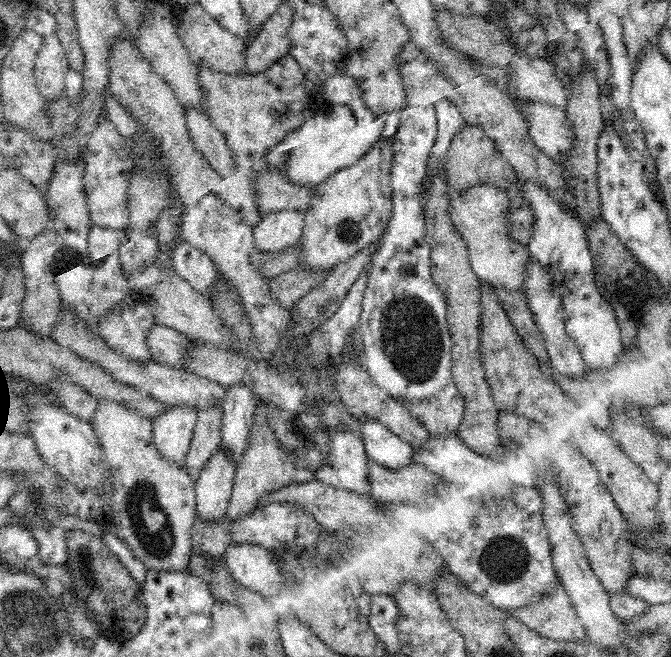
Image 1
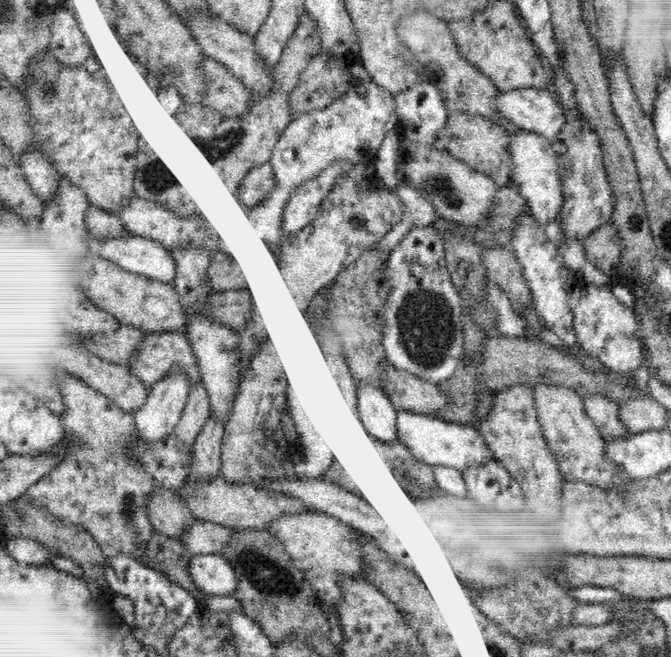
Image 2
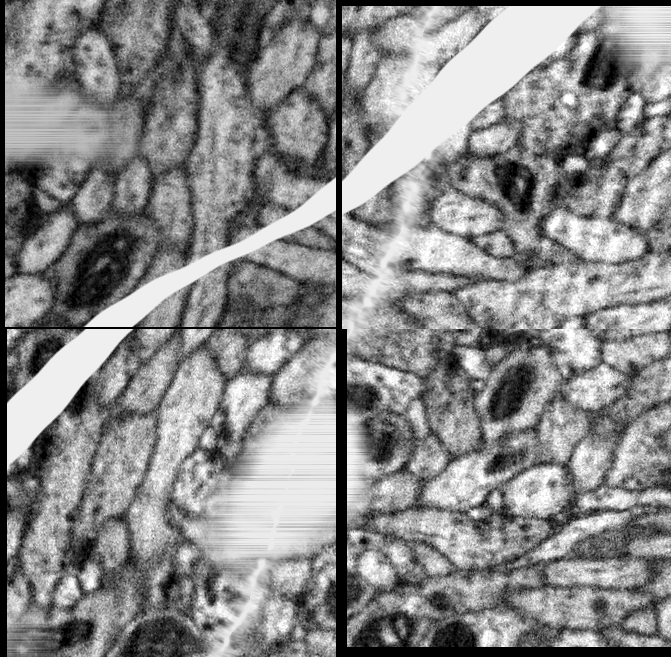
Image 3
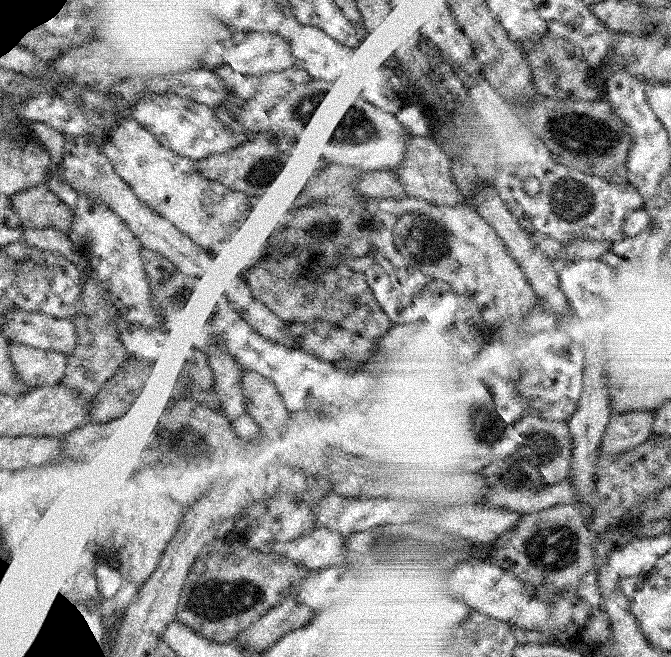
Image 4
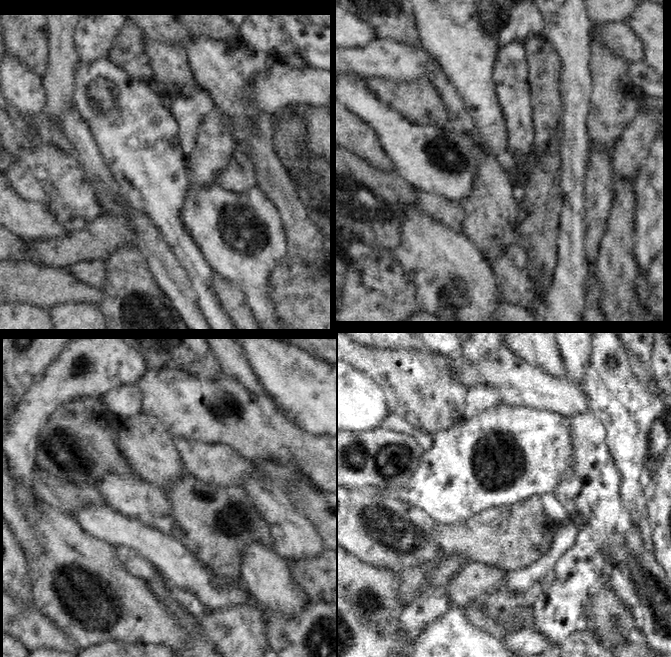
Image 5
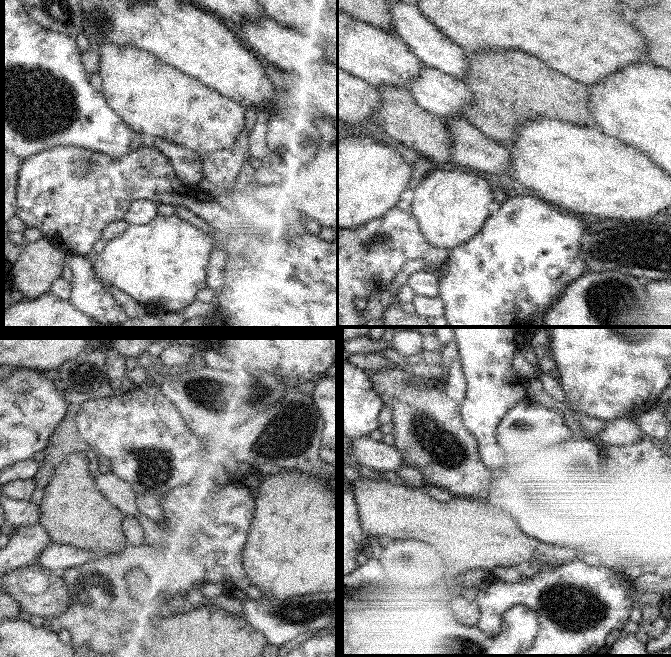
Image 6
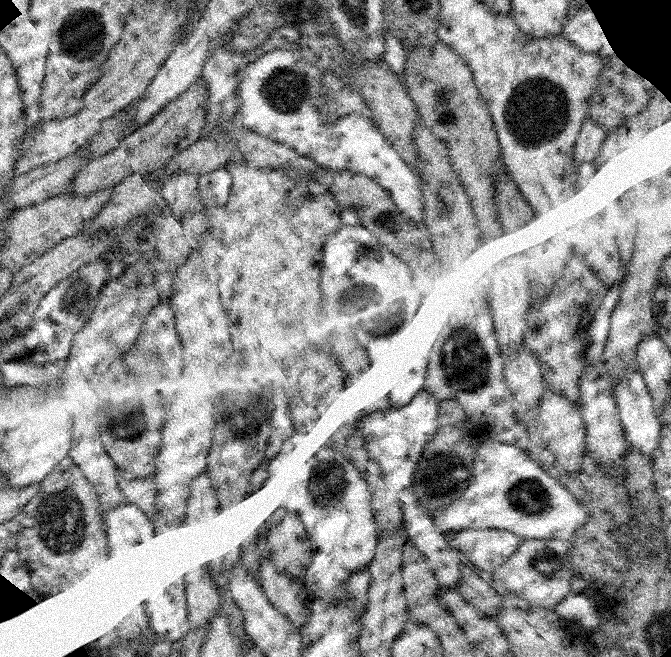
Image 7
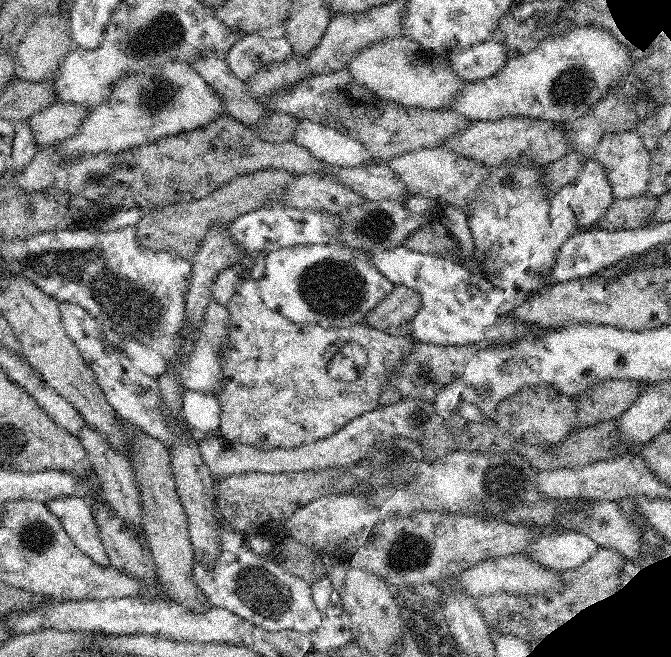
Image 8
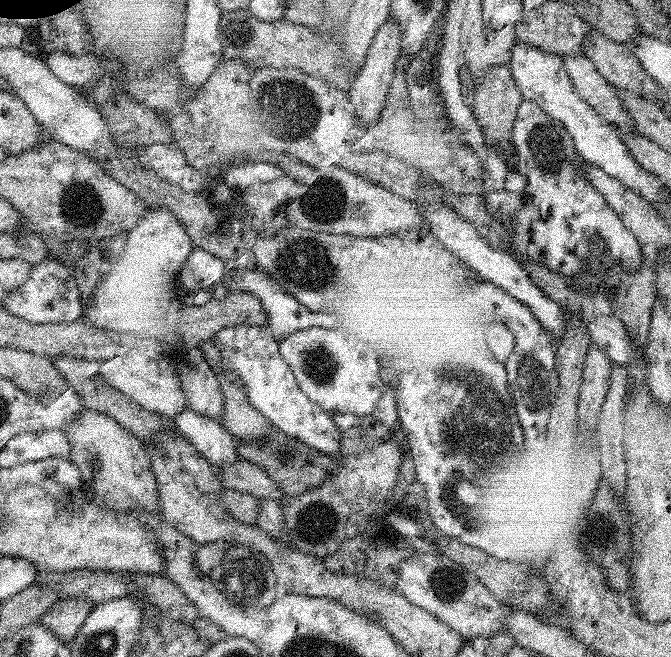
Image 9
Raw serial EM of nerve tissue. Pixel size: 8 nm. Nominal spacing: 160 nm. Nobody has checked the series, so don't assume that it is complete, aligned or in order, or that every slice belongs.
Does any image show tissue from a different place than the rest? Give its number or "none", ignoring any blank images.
6

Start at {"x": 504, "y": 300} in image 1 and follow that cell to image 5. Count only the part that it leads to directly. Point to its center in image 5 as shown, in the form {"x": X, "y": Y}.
{"x": 449, "y": 214}

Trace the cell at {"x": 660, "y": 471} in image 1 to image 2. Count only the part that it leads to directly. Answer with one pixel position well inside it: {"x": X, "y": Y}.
{"x": 606, "y": 414}

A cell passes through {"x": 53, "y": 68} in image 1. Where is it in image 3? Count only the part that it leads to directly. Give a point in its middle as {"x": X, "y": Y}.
{"x": 664, "y": 83}

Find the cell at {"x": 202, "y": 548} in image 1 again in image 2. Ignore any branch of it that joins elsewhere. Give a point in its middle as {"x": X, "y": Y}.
{"x": 169, "y": 515}

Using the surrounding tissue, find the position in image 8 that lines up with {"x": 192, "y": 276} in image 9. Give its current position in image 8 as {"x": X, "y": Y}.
{"x": 471, "y": 319}

